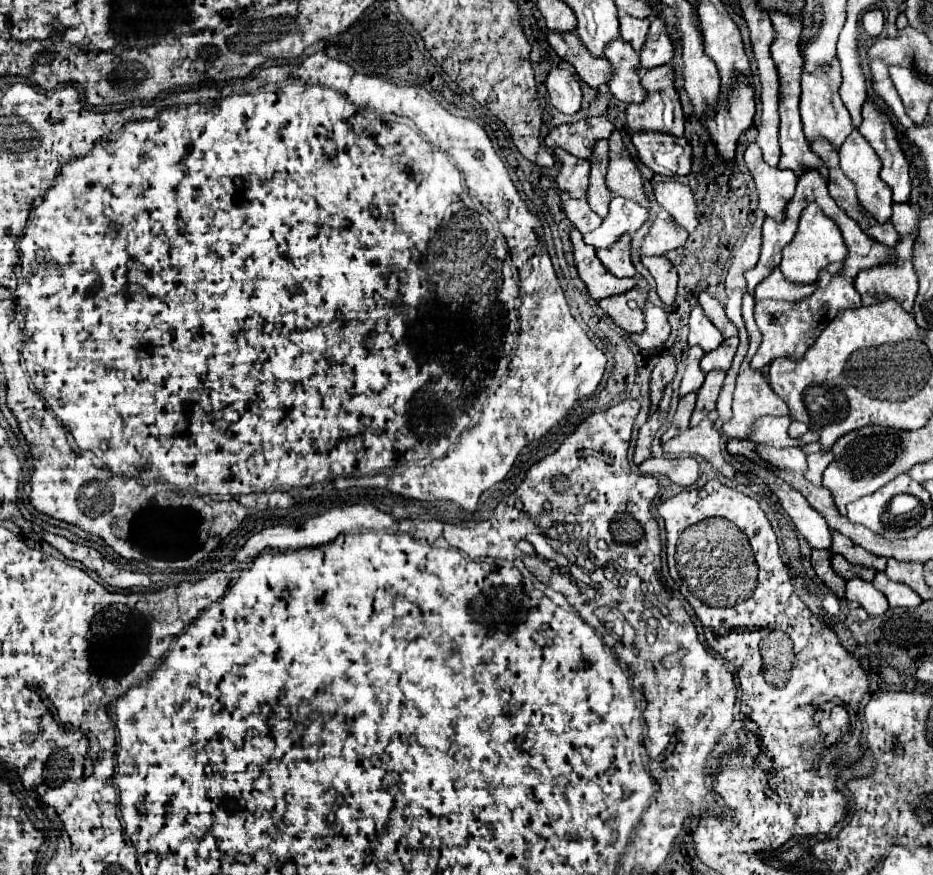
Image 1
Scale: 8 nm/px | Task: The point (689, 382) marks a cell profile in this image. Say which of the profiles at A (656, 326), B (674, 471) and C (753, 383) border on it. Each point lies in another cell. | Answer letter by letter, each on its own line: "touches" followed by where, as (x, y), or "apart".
A: apart
B: apart
C: apart

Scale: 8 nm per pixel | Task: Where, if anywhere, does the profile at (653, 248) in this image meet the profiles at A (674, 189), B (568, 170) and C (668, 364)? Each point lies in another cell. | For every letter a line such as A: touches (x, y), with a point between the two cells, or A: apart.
A: touches (675, 220)
B: apart
C: apart

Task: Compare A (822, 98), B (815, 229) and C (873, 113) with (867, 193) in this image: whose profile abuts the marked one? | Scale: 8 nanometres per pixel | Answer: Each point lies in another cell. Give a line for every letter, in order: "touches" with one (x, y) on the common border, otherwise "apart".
A: touches (846, 138)
B: apart
C: touches (880, 160)

